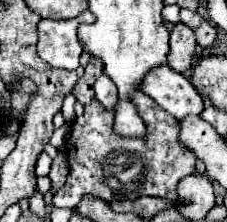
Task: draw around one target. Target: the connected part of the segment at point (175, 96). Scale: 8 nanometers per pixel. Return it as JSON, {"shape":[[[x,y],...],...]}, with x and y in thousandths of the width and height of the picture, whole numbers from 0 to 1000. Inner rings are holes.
{"shape":[[[696,297],[696,315],[661,315],[626,369],[626,405],[652,423],[696,477],[749,505],[767,532],[811,532],[828,514],[881,514],[899,468],[846,369],[758,315],[749,297]]]}

